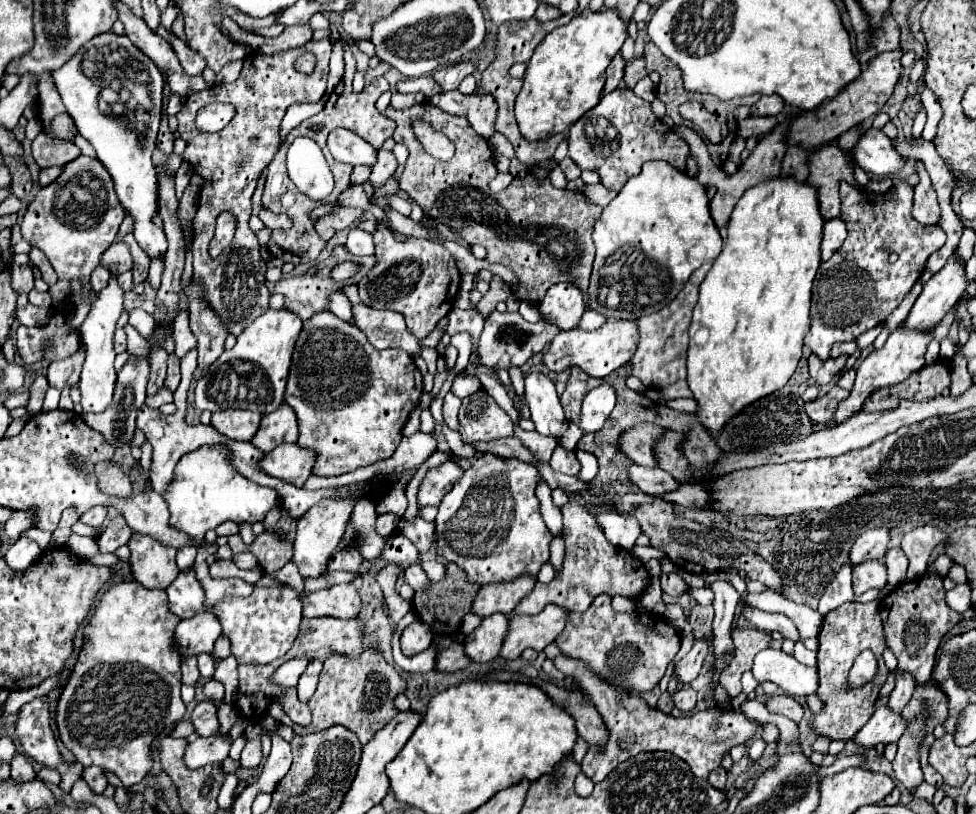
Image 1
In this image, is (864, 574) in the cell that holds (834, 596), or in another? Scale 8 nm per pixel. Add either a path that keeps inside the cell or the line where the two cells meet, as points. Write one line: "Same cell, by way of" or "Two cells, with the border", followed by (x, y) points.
Two cells, with the border (852, 565), (852, 588), (855, 592), (855, 595), (861, 596), (867, 593), (867, 591), (872, 588), (885, 587)

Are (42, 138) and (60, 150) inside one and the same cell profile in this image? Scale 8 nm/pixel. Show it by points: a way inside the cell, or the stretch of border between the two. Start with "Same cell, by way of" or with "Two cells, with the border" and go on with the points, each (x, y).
Same cell, by way of (51, 144)

